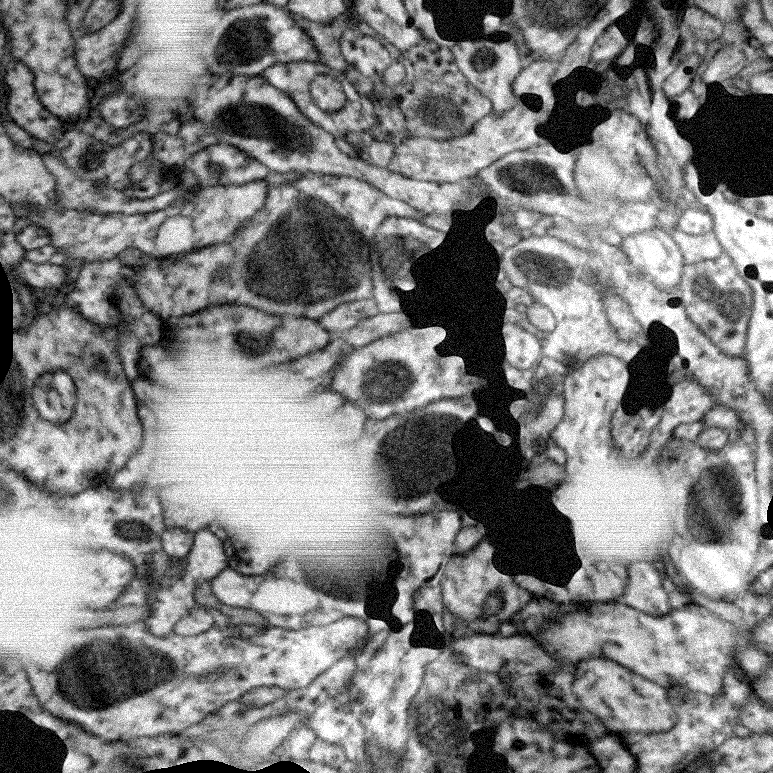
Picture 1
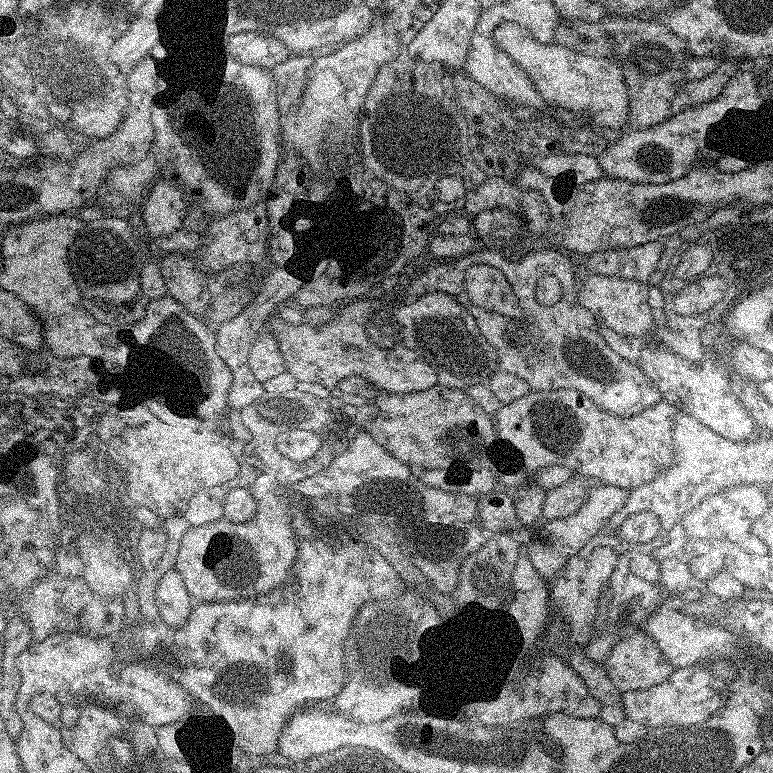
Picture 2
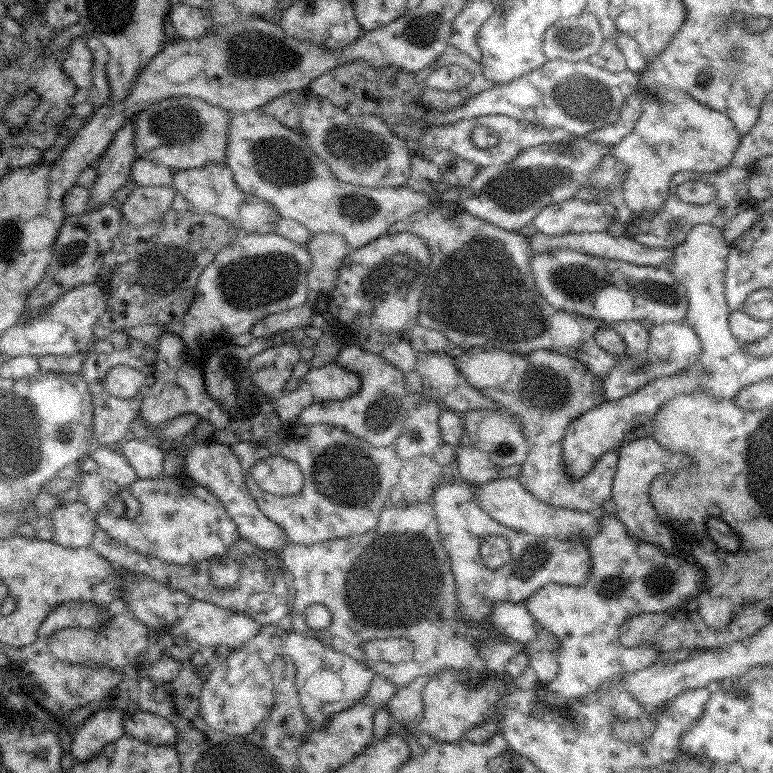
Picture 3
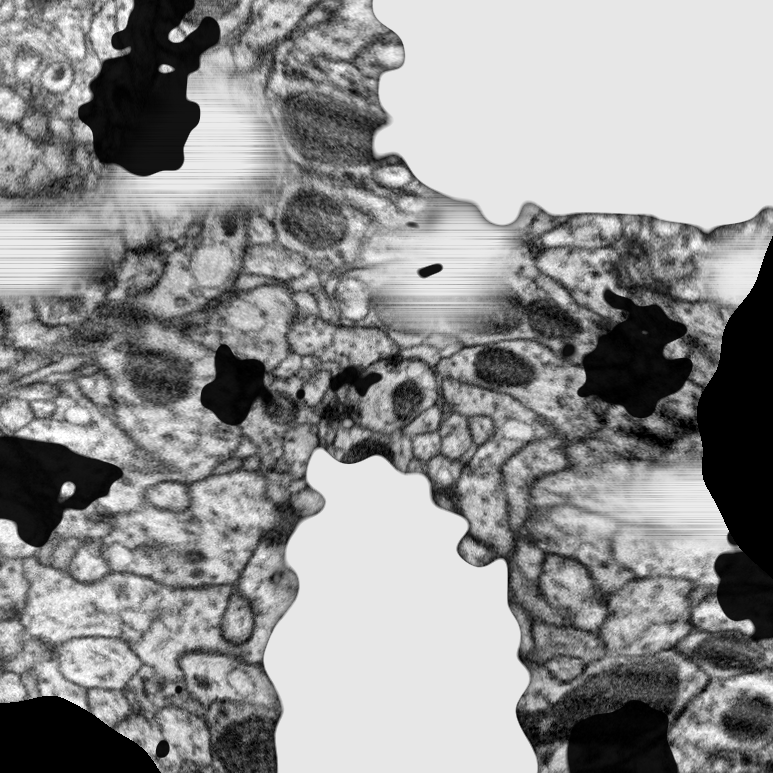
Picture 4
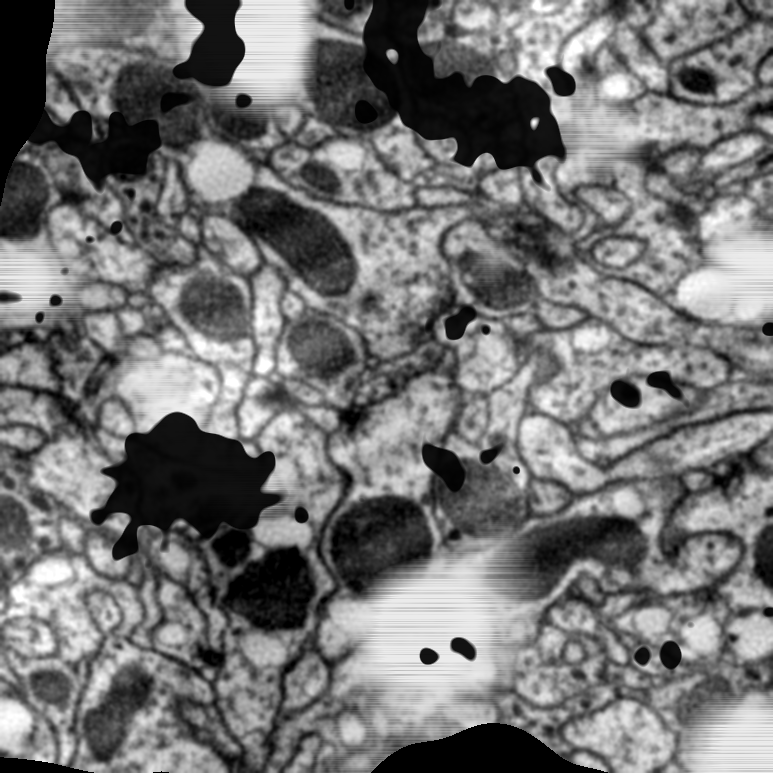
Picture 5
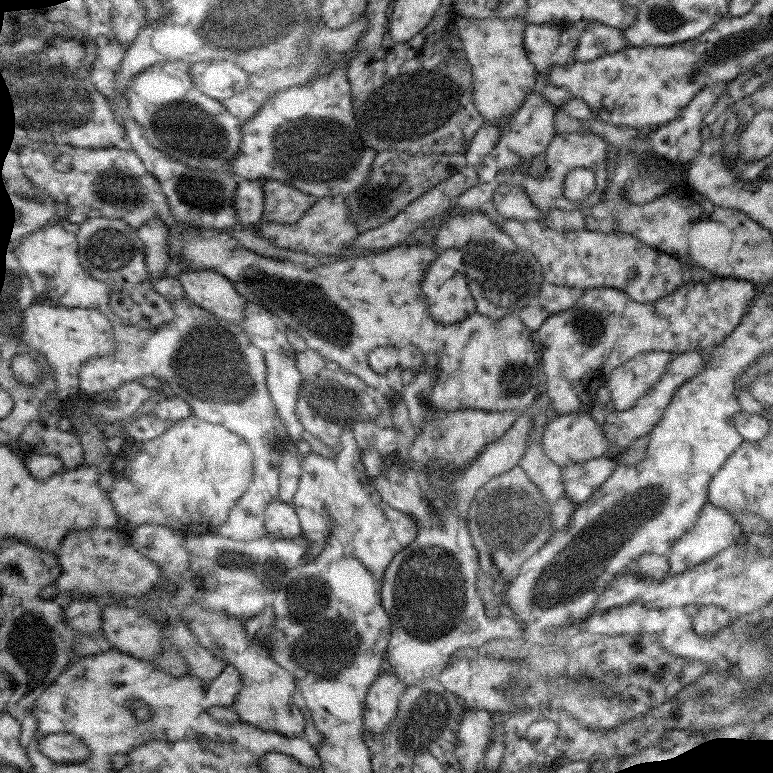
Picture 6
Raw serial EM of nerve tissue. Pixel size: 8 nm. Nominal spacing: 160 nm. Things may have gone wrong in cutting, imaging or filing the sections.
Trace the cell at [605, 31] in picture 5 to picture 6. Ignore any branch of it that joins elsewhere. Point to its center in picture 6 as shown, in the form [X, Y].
[543, 41]

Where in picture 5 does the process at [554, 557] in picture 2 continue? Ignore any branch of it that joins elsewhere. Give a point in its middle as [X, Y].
[546, 498]

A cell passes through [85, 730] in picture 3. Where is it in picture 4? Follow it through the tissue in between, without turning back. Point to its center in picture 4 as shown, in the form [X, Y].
[109, 707]

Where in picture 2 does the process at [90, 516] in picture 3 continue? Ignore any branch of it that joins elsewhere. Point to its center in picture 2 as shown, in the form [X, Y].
[173, 603]

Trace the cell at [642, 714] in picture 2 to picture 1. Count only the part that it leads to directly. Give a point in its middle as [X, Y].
[96, 580]

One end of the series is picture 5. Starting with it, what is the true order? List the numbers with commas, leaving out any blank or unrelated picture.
5, 6, 2, 4, 1, 3

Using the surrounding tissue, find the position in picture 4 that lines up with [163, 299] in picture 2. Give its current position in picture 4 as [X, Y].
[124, 282]

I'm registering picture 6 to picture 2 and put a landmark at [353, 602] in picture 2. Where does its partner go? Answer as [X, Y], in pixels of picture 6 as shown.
[401, 561]

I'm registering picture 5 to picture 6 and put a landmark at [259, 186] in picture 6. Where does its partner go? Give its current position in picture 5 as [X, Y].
[294, 110]

